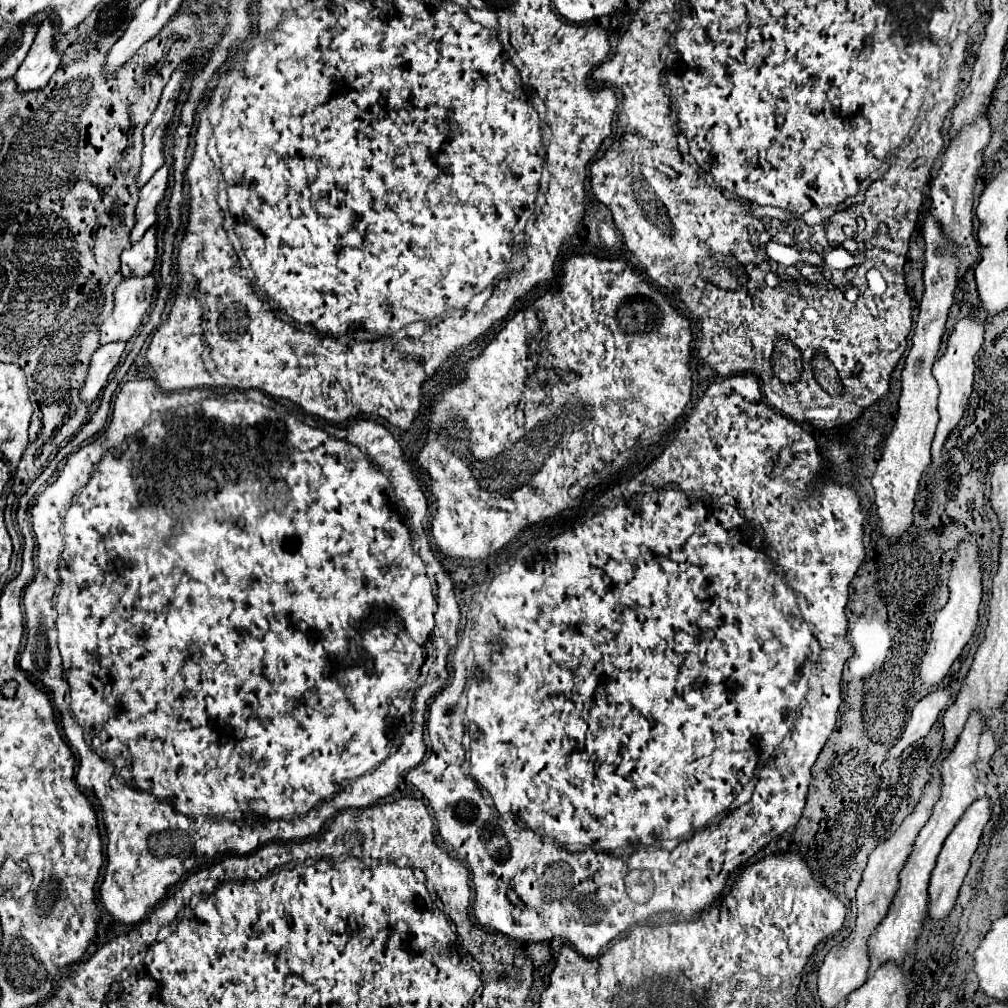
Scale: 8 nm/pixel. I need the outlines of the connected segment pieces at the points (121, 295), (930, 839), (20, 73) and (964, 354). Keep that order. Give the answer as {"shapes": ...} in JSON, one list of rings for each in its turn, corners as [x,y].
{"shapes":[[[[153,273],[121,281],[115,293],[113,313],[103,325],[99,325],[101,345],[137,337],[137,333],[145,323],[145,317],[149,315],[149,309],[153,307],[155,293],[157,293],[157,281]]],[[[971,713],[969,721],[955,745],[955,749],[951,751],[951,755],[941,763],[941,775],[943,775],[943,793],[941,799],[935,803],[933,807],[933,815],[929,817],[929,821],[925,823],[925,827],[919,831],[915,845],[913,845],[913,853],[907,861],[907,865],[903,867],[901,875],[899,875],[899,889],[895,893],[895,899],[889,907],[887,917],[881,921],[881,925],[877,927],[877,931],[871,935],[869,939],[869,955],[877,957],[881,963],[885,961],[897,961],[903,963],[903,957],[907,951],[911,951],[919,931],[921,931],[921,923],[925,919],[927,913],[927,885],[929,885],[929,875],[935,867],[937,855],[943,847],[945,837],[951,833],[951,829],[955,827],[955,823],[961,819],[961,815],[965,813],[965,809],[977,799],[973,783],[975,783],[975,773],[973,773],[973,761],[977,757],[977,745],[979,745],[979,737],[983,733],[985,725],[983,721]]],[[[45,19],[39,27],[35,43],[31,45],[25,61],[15,73],[15,81],[19,91],[43,89],[51,75],[61,65],[63,51],[57,49],[57,35],[53,29],[53,19]]],[[[971,315],[957,321],[953,333],[949,335],[949,341],[947,341],[947,349],[943,353],[943,357],[933,365],[933,377],[937,379],[939,383],[939,425],[937,425],[937,431],[935,431],[935,439],[933,439],[933,447],[931,447],[931,455],[933,455],[933,463],[931,467],[935,469],[935,475],[939,475],[939,463],[941,463],[941,447],[947,439],[947,435],[951,433],[951,429],[959,423],[959,419],[963,417],[963,411],[967,409],[967,403],[969,403],[969,395],[971,395],[971,389],[973,389],[973,373],[975,373],[975,355],[977,351],[981,349],[983,345],[983,323],[975,321]]]]}

